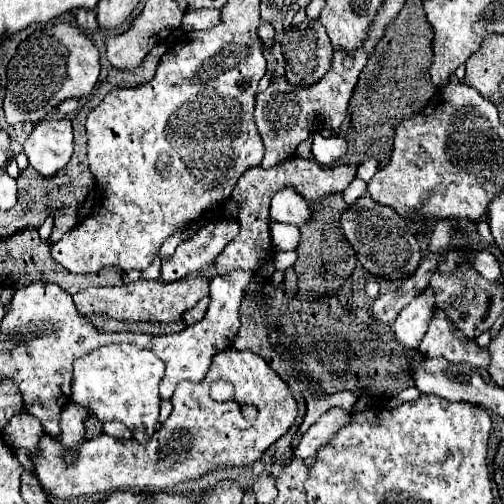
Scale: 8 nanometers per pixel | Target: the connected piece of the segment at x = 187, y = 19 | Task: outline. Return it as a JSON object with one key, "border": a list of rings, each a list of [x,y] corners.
{"border":[[[198,9],[198,11],[188,11],[182,19],[182,29],[184,31],[196,31],[196,29],[210,29],[212,25],[218,23],[218,11],[214,9]]]}

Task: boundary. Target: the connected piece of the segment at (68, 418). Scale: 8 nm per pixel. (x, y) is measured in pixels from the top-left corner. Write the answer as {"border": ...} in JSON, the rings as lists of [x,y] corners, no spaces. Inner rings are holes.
{"border":[[[68,403],[62,411],[62,419],[60,419],[60,437],[58,441],[62,441],[68,449],[76,451],[76,445],[80,445],[84,441],[84,417],[86,417],[86,409],[82,409],[80,405]]]}

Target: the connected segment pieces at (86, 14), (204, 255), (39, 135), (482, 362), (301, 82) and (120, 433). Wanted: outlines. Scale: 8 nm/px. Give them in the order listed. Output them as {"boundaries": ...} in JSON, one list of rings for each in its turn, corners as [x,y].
{"boundaries":[[[[78,9],[78,13],[76,13],[76,21],[78,21],[78,27],[84,29],[84,31],[96,31],[96,29],[98,29],[96,13],[94,13],[94,11]]],[[[220,217],[200,229],[192,239],[184,241],[172,259],[164,261],[162,279],[166,283],[182,277],[204,273],[214,265],[224,247],[238,235],[238,223],[232,217]]],[[[70,119],[40,121],[32,135],[24,141],[24,153],[30,165],[42,175],[52,177],[68,165],[74,153],[74,137]]],[[[432,319],[430,327],[418,347],[424,357],[436,359],[444,357],[452,363],[470,363],[474,367],[486,367],[490,363],[490,353],[480,349],[474,341],[460,343],[452,335],[452,325],[446,319]]],[[[304,21],[300,25],[292,25],[290,29],[286,29],[286,33],[282,35],[282,55],[286,61],[286,79],[288,83],[296,85],[296,87],[312,87],[316,85],[316,81],[320,81],[324,77],[324,73],[328,73],[330,65],[332,65],[332,55],[334,49],[330,45],[330,39],[322,27],[320,21]]],[[[112,421],[112,423],[104,423],[104,435],[110,435],[110,437],[116,437],[116,439],[122,439],[122,441],[130,441],[132,439],[132,431],[126,429],[122,423],[118,421]]]]}

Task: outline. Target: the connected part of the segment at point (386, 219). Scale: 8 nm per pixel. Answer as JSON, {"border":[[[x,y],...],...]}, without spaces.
{"border":[[[360,197],[354,207],[342,213],[342,231],[356,251],[360,265],[374,275],[386,279],[402,279],[410,275],[420,263],[420,249],[412,225],[396,215],[390,207],[372,203],[370,197]]]}

